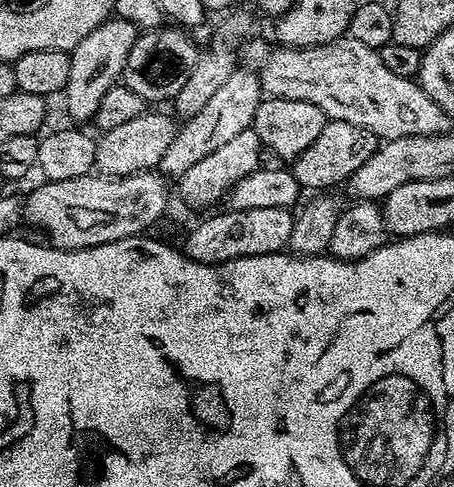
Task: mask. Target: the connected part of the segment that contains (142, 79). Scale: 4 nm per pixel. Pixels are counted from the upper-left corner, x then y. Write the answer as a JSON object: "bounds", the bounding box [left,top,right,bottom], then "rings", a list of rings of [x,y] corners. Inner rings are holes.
{"bounds":[124,26,200,102],"rings":[[[161,26],[153,31],[143,31],[132,46],[132,54],[128,54],[124,73],[126,87],[136,90],[136,94],[140,94],[140,98],[147,102],[173,101],[184,82],[188,82],[198,61],[200,48],[194,45],[190,36],[193,35],[189,31],[178,26]]]}

